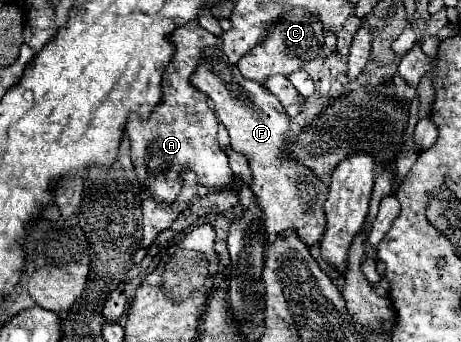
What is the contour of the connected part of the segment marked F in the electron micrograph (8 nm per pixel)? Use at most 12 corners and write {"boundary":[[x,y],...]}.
{"boundary":[[207,46],[189,82],[251,164],[269,244],[325,232],[327,186],[287,158],[289,116]]}

